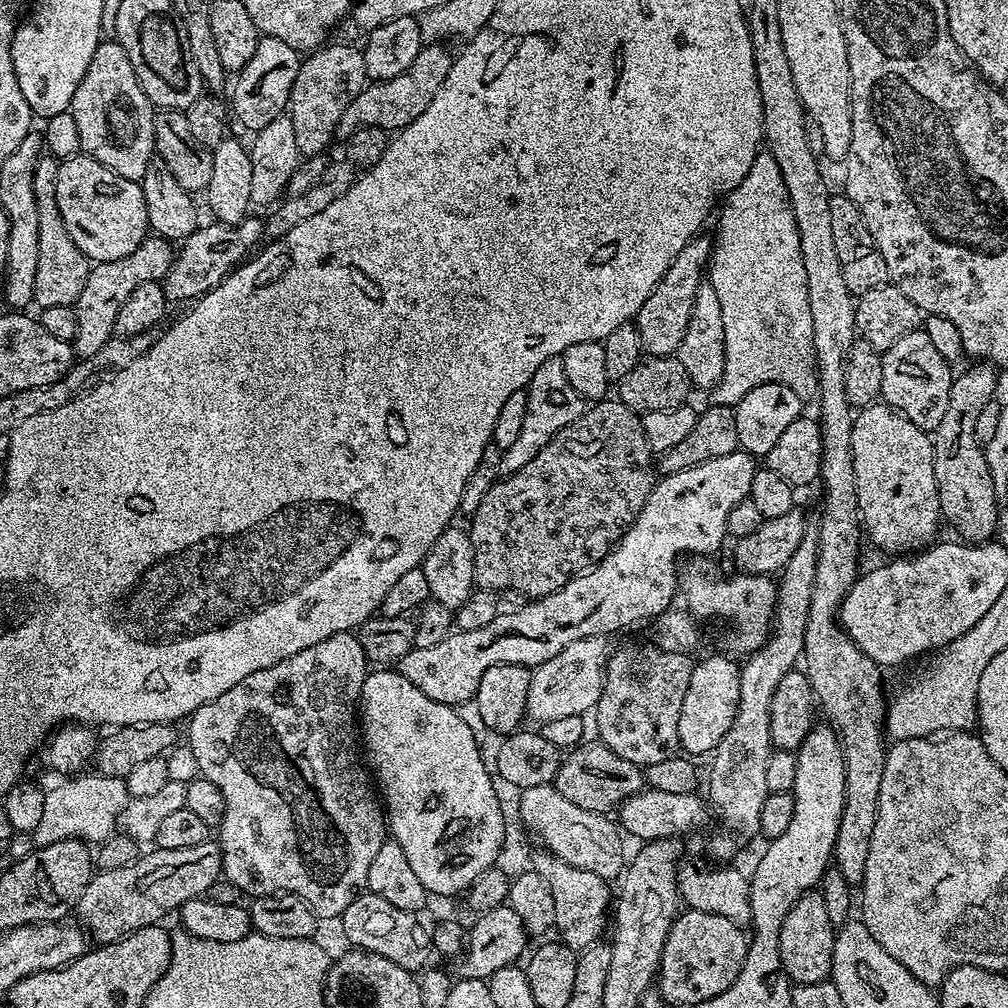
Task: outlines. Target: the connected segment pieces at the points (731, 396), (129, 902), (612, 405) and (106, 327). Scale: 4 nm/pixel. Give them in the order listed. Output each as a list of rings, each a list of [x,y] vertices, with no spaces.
[[[770,154],[757,156],[746,178],[738,182],[733,192],[723,197],[720,225],[714,231],[712,259],[706,269],[707,279],[718,294],[722,305],[722,330],[726,360],[722,378],[711,389],[712,404],[735,406],[754,386],[785,384],[801,398],[815,397],[816,355],[814,354],[814,322],[810,322],[810,294],[806,294],[806,266],[802,260],[802,246],[794,210],[782,182],[782,170]]]
[[[219,843],[189,846],[186,850],[156,848],[122,870],[97,871],[80,895],[78,920],[97,945],[112,944],[140,928],[159,925],[163,916],[173,915],[186,902],[201,899],[221,876]]]
[[[605,398],[595,401],[577,420],[570,422],[570,426],[563,428],[549,444],[540,451],[531,462],[526,462],[522,470],[509,472],[503,478],[497,479],[494,487],[482,498],[476,512],[471,513],[472,526],[467,529],[473,542],[475,583],[481,589],[493,592],[494,590],[514,590],[525,598],[539,598],[554,594],[566,582],[570,582],[580,573],[594,567],[598,561],[607,556],[615,548],[625,528],[636,523],[638,514],[646,506],[648,496],[652,493],[652,485],[658,479],[654,471],[654,453],[646,442],[644,421],[637,413],[631,412],[618,398]]]
[[[148,235],[134,250],[134,254],[126,254],[126,258],[118,258],[114,262],[93,263],[88,270],[86,286],[82,286],[82,294],[74,305],[78,318],[78,334],[72,341],[72,351],[79,359],[91,358],[97,350],[102,350],[108,340],[114,336],[114,322],[122,302],[130,298],[130,293],[142,282],[163,281],[170,270],[174,259],[174,248],[163,236]]]

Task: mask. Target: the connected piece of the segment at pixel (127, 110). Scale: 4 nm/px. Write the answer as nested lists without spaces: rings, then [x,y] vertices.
[[[105,39],[94,50],[94,58],[90,58],[90,66],[86,66],[86,74],[74,90],[70,111],[78,125],[83,155],[93,156],[127,180],[138,182],[144,177],[156,156],[156,112],[134,74],[134,66],[130,66],[130,54],[115,39]]]

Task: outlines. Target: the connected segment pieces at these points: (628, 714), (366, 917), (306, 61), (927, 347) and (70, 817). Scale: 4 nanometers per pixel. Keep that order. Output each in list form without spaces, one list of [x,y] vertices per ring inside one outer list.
[[[628,644],[609,655],[608,669],[604,672],[604,689],[594,709],[596,728],[600,731],[599,743],[614,750],[618,758],[626,758],[626,762],[641,766],[661,762],[677,751],[680,742],[678,714],[682,714],[682,698],[686,698],[686,686],[690,686],[694,663],[691,655],[671,652],[652,644]]]
[[[367,890],[360,893],[346,906],[346,910],[338,918],[338,924],[344,927],[344,936],[349,945],[357,949],[382,954],[382,958],[390,958],[398,966],[402,966],[413,974],[419,973],[429,963],[430,936],[420,929],[420,924],[413,913],[398,910],[398,906],[390,906],[386,898],[378,898],[378,894]]]
[[[325,43],[301,59],[298,78],[294,78],[294,86],[290,90],[286,115],[292,120],[294,142],[298,142],[298,150],[304,158],[328,152],[327,148],[331,146],[332,140],[337,139],[336,127],[342,114],[346,114],[346,106],[350,106],[350,102],[354,102],[354,98],[358,98],[358,94],[369,83],[363,51],[359,47],[351,48],[348,44],[332,43]]]
[[[922,330],[906,334],[906,338],[898,338],[894,346],[890,346],[882,354],[882,390],[883,403],[895,412],[901,412],[914,426],[923,432],[935,433],[938,422],[946,414],[946,402],[950,402],[950,386],[954,379],[950,362],[938,354],[930,338]]]
[[[88,775],[67,779],[70,781],[45,791],[42,814],[46,814],[48,845],[75,839],[99,844],[117,831],[119,819],[130,799],[125,779],[119,776]]]

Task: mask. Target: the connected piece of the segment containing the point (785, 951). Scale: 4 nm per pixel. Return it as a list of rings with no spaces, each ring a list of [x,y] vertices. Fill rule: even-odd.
[[[819,891],[807,892],[786,914],[786,922],[782,922],[782,934],[780,935],[780,957],[784,973],[793,985],[814,984],[829,979],[832,974],[832,955],[834,954],[834,942],[836,941],[837,929],[832,927],[830,917],[826,914],[826,902],[822,902]]]

